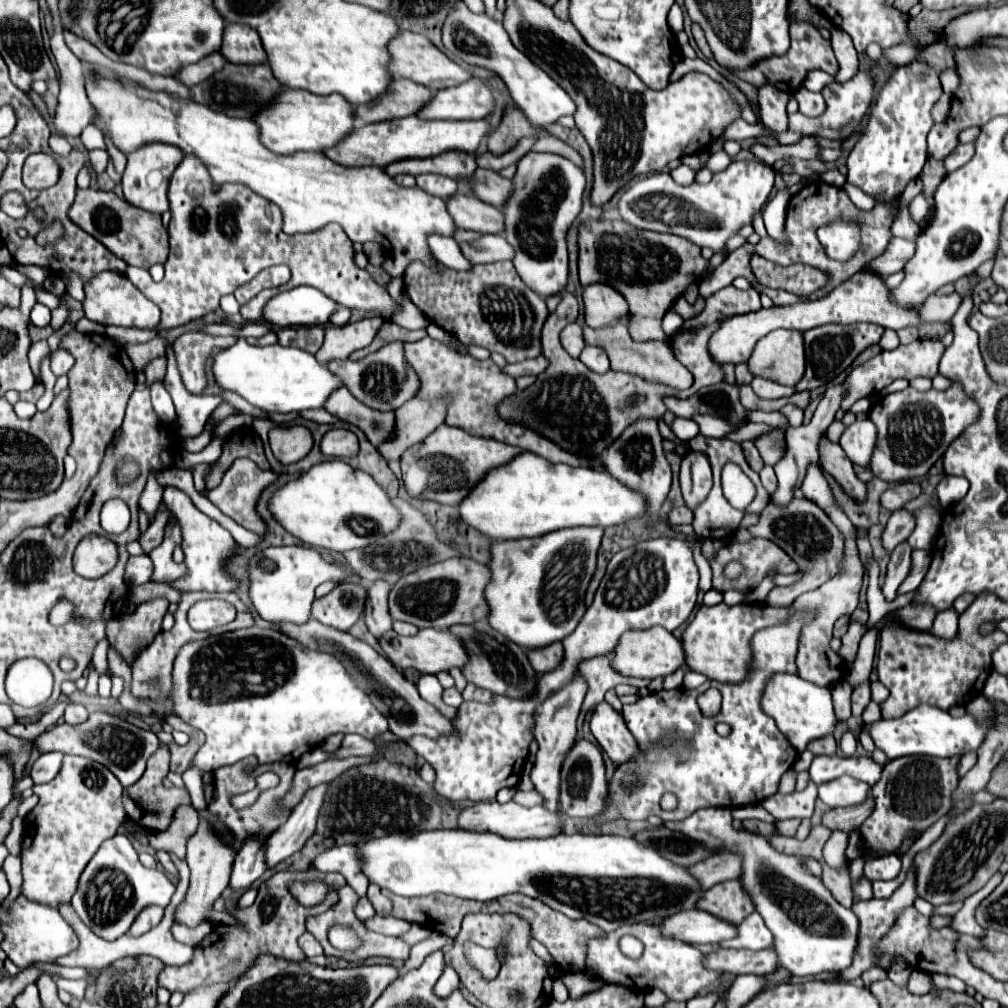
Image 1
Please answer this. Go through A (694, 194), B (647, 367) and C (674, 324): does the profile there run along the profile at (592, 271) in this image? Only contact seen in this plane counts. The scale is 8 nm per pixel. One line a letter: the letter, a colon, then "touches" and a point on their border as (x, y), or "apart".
A: touches (660, 232)
B: touches (643, 341)
C: touches (661, 326)

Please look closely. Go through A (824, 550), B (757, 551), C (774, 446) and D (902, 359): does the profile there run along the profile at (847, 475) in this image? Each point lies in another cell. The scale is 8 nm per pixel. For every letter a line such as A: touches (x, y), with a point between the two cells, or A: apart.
A: apart
B: apart
C: apart
D: apart

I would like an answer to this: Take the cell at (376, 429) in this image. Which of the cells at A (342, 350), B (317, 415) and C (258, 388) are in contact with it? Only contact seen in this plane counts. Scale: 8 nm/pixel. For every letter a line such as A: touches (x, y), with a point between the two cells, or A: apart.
A: apart
B: touches (333, 414)
C: touches (332, 394)

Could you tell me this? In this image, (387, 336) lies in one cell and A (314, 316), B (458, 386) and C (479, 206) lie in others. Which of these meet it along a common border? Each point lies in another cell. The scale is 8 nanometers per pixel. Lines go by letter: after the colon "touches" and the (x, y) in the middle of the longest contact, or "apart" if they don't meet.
A: apart
B: touches (416, 340)
C: apart

